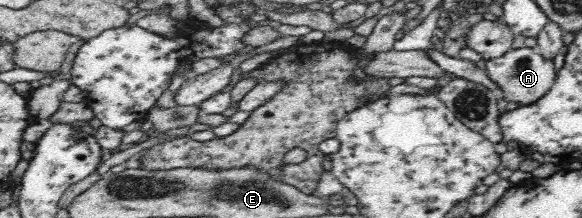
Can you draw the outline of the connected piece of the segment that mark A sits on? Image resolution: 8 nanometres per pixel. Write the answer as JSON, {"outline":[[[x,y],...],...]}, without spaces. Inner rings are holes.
{"outline":[[[526,46],[512,49],[502,57],[485,61],[484,70],[490,79],[498,83],[504,98],[508,101],[518,101],[520,105],[530,105],[546,95],[557,76],[552,59],[544,59],[534,48]]]}

